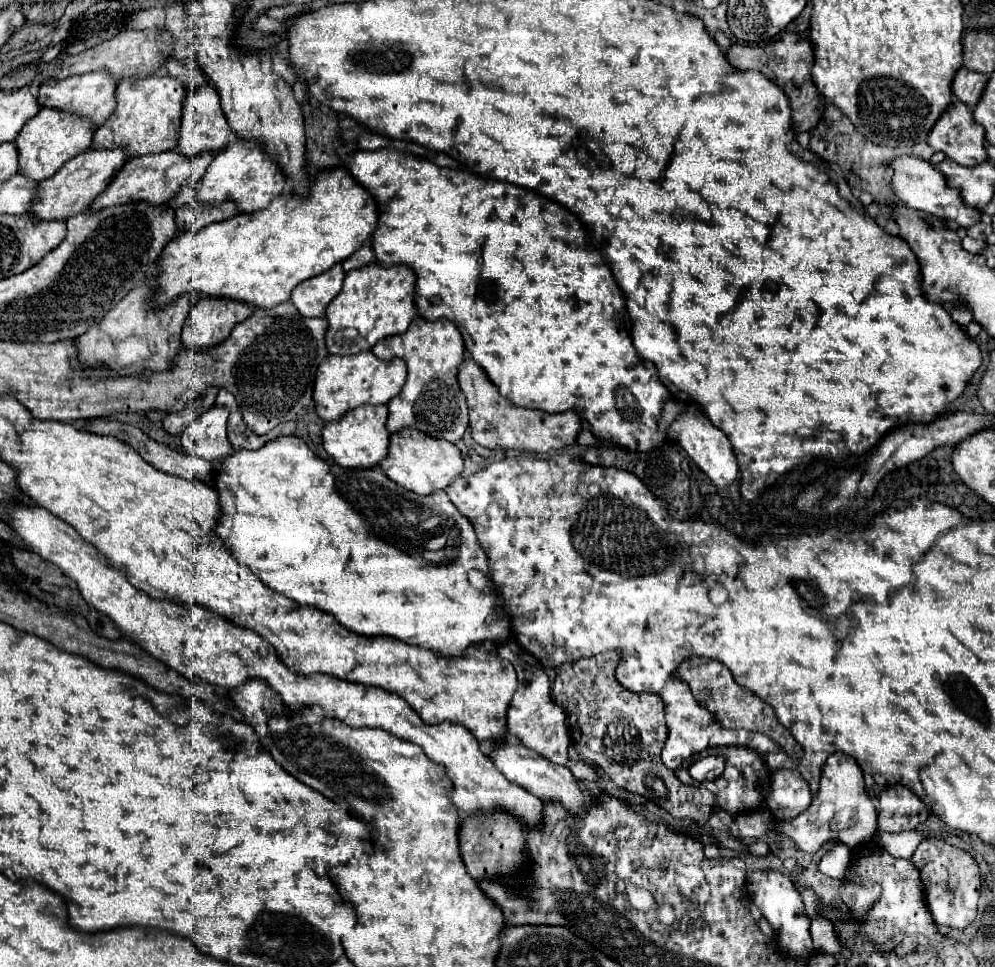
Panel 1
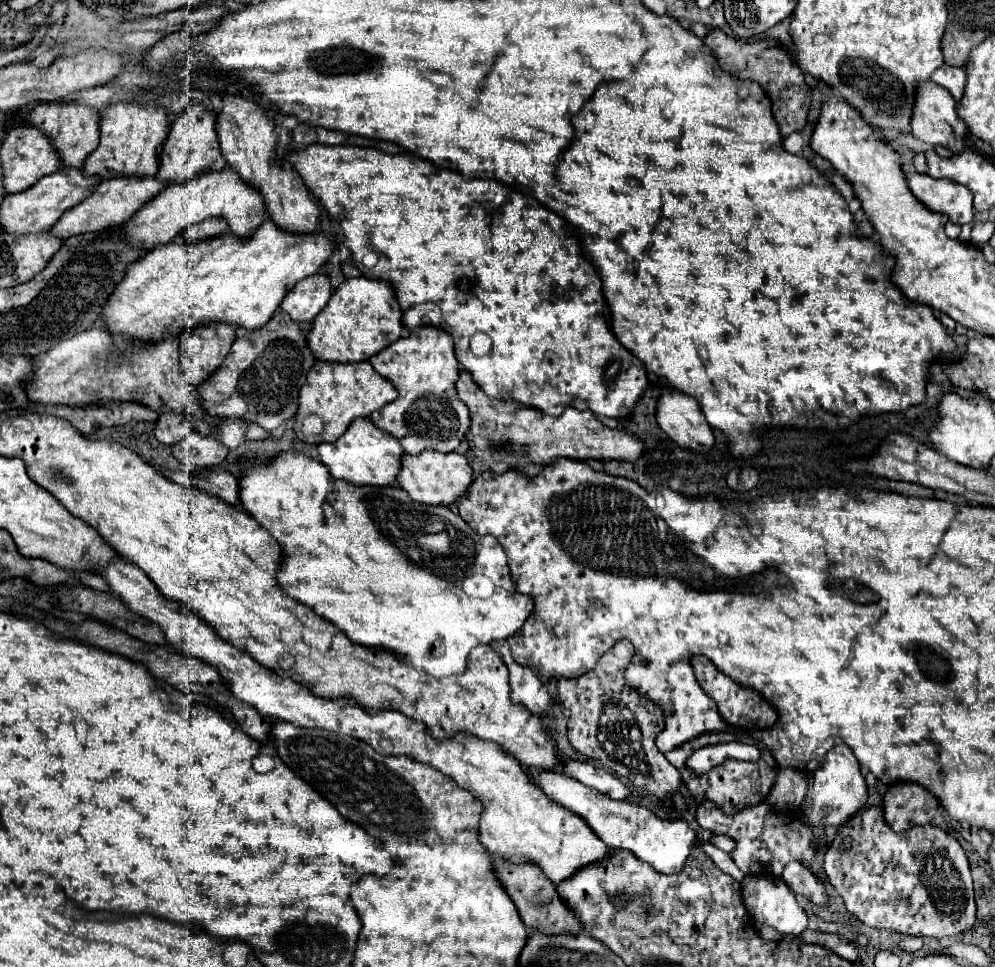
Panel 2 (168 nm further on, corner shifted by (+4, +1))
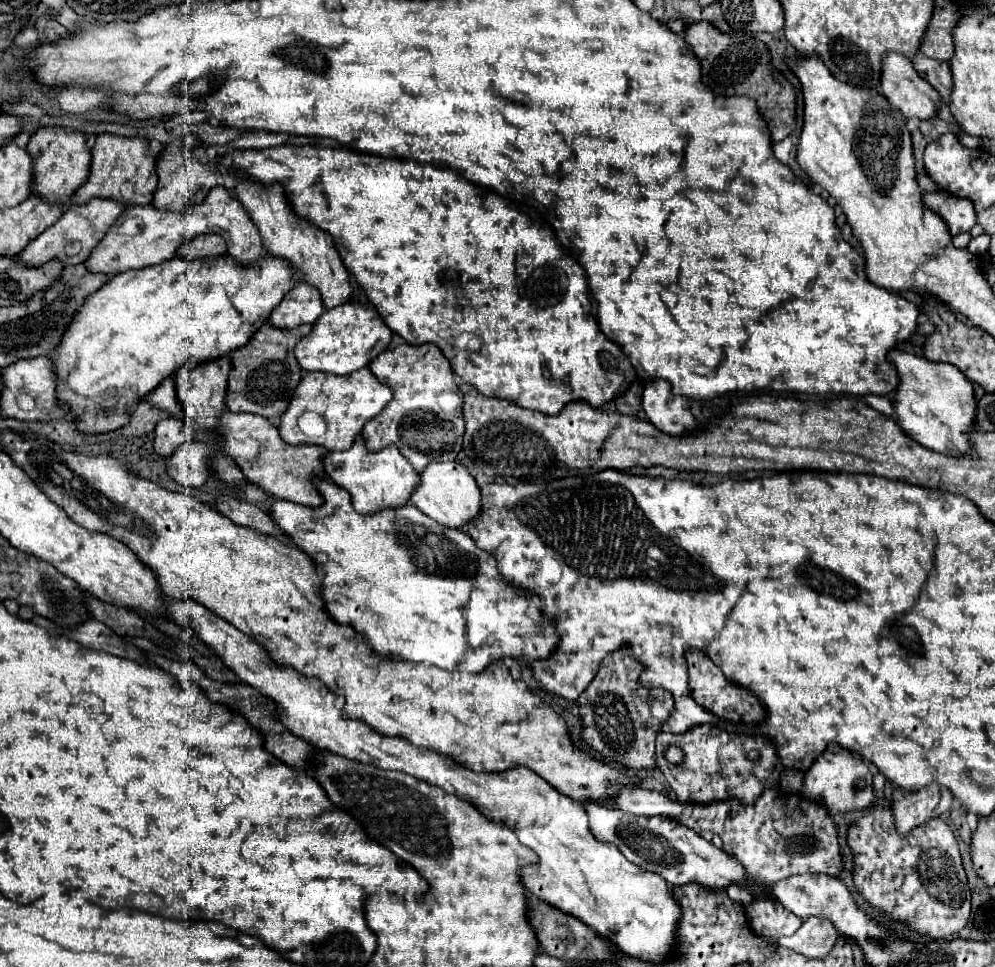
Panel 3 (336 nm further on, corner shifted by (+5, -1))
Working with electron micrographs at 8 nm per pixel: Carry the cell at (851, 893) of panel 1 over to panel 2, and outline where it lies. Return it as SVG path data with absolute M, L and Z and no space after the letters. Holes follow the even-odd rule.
M867 808L839 828L825 854L825 874L831 886L841 894L847 910L865 926L895 930L907 936L959 936L975 924L975 898L969 860L961 844L939 826L923 824L909 832L893 832L885 824L883 810Z

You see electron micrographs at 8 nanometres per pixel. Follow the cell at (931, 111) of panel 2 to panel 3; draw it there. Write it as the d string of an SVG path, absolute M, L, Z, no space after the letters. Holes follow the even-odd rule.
M884 54L884 66L882 66L880 80L882 80L882 92L888 98L888 102L894 108L898 108L906 118L916 116L920 120L932 120L938 114L940 104L942 104L940 94L932 90L932 86L928 86L928 82L924 82L916 74L910 58L904 58L904 54Z

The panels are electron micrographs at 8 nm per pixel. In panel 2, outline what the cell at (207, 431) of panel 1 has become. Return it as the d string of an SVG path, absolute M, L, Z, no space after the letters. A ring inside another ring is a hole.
M189 432L189 436L185 436L171 450L173 456L189 468L215 468L229 454L225 444L221 444L217 436L201 436L199 432Z

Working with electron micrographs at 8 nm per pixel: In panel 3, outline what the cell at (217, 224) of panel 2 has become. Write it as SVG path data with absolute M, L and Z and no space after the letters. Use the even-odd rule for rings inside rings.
M202 234L190 242L184 242L176 256L186 260L198 260L198 258L218 258L226 254L226 242L218 234Z

